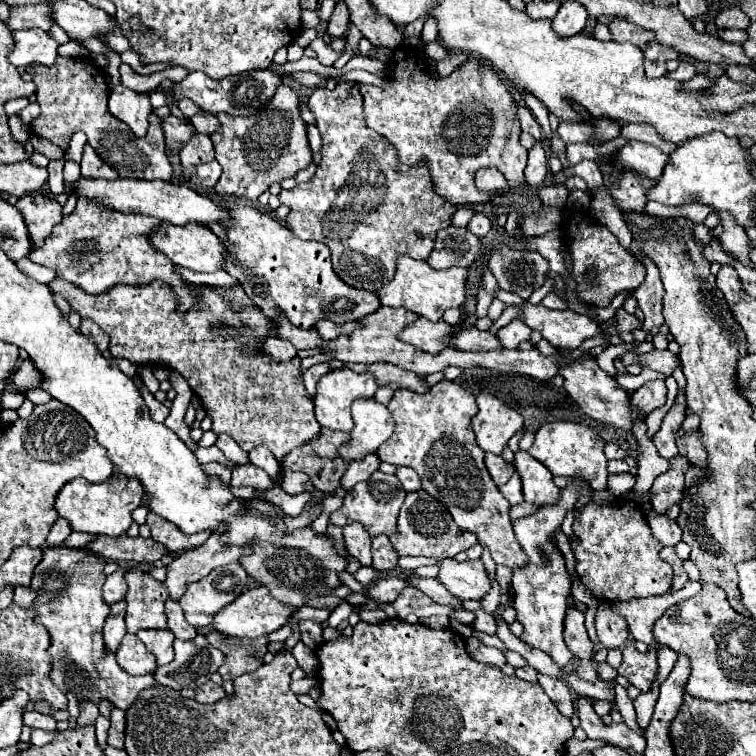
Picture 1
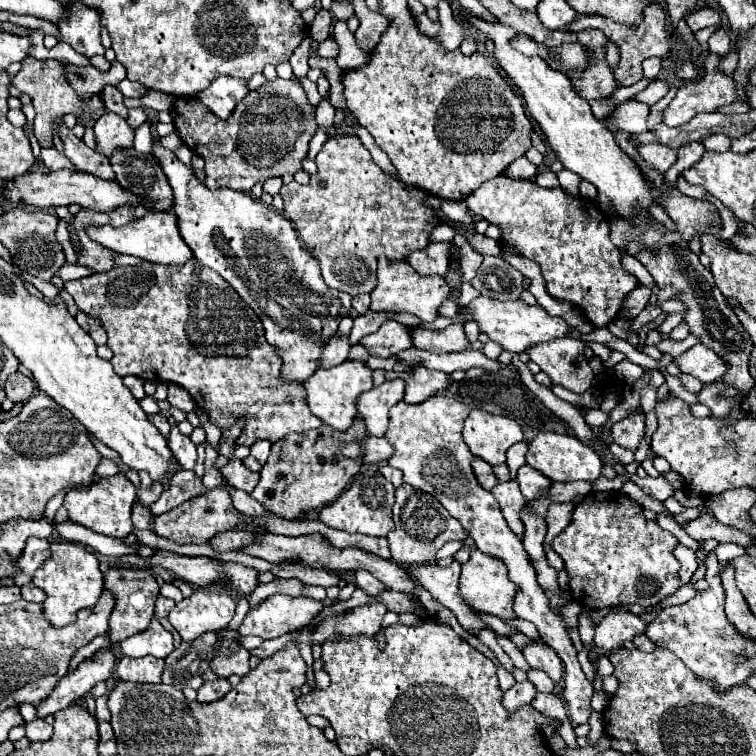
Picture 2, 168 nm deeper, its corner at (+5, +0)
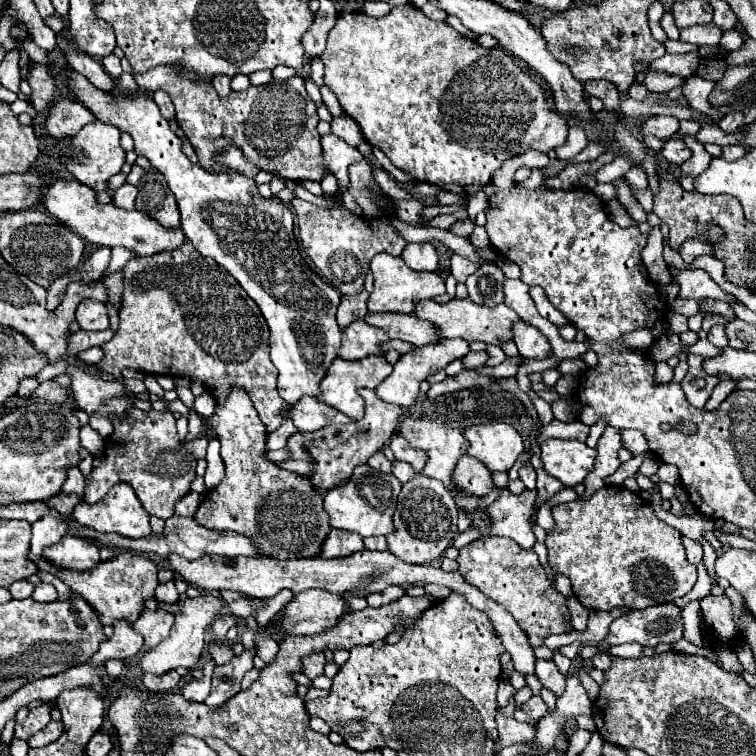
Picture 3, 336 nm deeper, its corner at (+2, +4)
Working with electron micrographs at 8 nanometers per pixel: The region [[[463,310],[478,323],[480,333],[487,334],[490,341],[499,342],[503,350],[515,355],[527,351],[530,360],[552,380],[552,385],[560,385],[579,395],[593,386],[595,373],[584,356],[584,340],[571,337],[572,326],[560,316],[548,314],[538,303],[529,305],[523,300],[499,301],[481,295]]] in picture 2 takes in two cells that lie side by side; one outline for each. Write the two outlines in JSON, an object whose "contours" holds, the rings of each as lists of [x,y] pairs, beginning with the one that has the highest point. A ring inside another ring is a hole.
{"contours":[[[[481,295],[472,300],[463,310],[469,313],[471,320],[478,323],[480,333],[484,332],[489,336],[490,341],[499,342],[503,350],[515,355],[528,351],[531,346],[536,344],[569,336],[572,331],[572,326],[560,316],[548,314],[538,303],[529,305],[523,300],[499,301]]],[[[569,335],[531,346],[527,354],[549,376],[552,385],[560,385],[581,395],[593,386],[595,378],[584,356],[584,347],[584,340]]]]}

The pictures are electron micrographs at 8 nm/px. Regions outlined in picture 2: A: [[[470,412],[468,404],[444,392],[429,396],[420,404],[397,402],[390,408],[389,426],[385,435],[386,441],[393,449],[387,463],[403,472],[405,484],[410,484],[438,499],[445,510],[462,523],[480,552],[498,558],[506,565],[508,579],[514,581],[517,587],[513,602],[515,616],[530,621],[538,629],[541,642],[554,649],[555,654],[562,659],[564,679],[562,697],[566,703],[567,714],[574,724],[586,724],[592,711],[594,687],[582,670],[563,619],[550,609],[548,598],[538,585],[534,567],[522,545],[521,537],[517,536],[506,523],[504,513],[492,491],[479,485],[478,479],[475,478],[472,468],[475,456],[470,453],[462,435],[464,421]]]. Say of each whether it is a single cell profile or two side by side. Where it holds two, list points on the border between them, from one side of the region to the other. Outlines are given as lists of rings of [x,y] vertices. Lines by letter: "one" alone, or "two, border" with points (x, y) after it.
A: one

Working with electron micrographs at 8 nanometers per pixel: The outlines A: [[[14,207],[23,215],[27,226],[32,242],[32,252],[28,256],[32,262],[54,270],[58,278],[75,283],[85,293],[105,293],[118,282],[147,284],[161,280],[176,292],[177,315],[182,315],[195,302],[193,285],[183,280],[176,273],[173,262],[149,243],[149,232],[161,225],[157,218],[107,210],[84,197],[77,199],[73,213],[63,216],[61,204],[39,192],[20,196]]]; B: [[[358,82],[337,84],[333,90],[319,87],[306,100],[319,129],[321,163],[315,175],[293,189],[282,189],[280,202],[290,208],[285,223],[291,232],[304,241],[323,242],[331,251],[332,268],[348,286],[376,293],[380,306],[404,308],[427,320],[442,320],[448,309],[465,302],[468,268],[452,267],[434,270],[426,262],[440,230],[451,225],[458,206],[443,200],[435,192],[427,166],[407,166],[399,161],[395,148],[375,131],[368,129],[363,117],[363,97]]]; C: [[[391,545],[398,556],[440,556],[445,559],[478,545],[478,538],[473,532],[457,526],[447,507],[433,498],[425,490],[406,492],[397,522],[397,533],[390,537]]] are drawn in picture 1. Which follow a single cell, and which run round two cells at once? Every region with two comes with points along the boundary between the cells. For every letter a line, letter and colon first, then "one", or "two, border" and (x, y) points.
A: two, border (64, 216), (51, 229), (41, 245), (32, 249)
B: two, border (425, 260), (405, 254), (399, 255), (395, 261), (392, 278), (376, 293)
C: one

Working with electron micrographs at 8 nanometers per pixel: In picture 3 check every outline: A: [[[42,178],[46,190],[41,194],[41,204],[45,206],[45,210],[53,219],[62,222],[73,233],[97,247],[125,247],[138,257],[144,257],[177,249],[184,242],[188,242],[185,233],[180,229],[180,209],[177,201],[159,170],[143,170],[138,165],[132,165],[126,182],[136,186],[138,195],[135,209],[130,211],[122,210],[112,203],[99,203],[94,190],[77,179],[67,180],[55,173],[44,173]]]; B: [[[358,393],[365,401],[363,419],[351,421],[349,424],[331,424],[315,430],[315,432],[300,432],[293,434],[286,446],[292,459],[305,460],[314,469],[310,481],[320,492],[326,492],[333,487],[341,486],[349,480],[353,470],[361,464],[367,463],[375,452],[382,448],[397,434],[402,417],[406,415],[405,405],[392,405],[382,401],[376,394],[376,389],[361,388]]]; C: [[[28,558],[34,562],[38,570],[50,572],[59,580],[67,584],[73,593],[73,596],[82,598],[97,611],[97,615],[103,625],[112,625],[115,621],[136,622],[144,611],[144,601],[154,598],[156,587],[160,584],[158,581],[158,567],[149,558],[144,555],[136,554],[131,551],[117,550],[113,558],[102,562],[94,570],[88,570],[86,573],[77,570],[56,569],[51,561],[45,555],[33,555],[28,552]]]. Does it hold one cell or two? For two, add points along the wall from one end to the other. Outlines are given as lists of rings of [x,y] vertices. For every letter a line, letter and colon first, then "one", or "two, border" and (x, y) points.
A: two, border (135, 209), (142, 211), (168, 228), (179, 229)
B: one
C: one

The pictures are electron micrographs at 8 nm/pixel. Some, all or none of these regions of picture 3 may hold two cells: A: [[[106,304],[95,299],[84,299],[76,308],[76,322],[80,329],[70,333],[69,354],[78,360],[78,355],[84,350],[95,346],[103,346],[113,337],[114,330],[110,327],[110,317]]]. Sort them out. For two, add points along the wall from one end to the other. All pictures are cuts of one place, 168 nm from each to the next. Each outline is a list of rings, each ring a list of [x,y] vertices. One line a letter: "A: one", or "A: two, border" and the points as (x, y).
A: two, border (109, 328), (104, 330), (80, 329)

